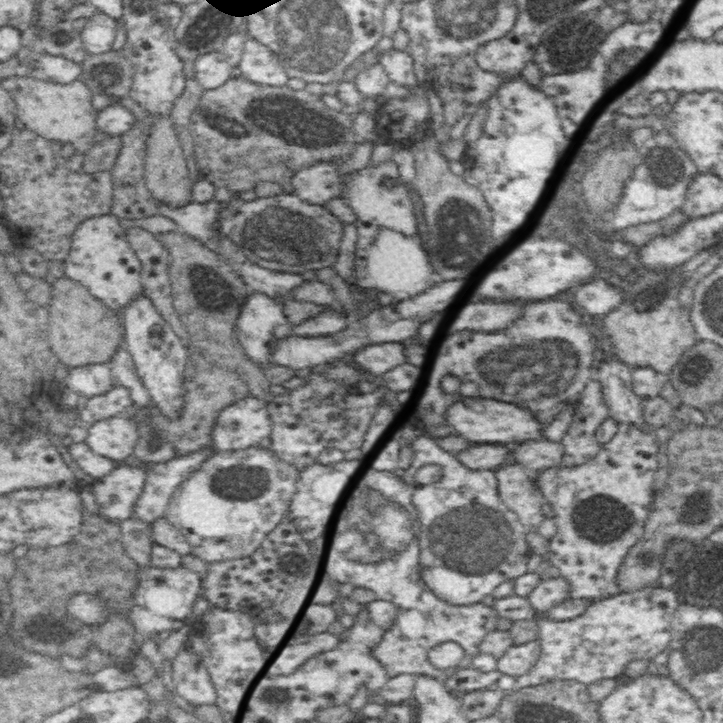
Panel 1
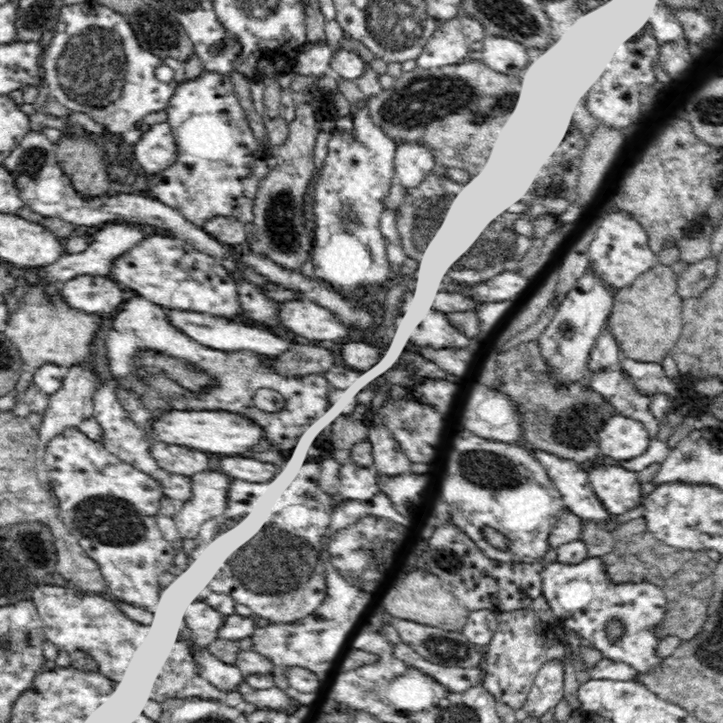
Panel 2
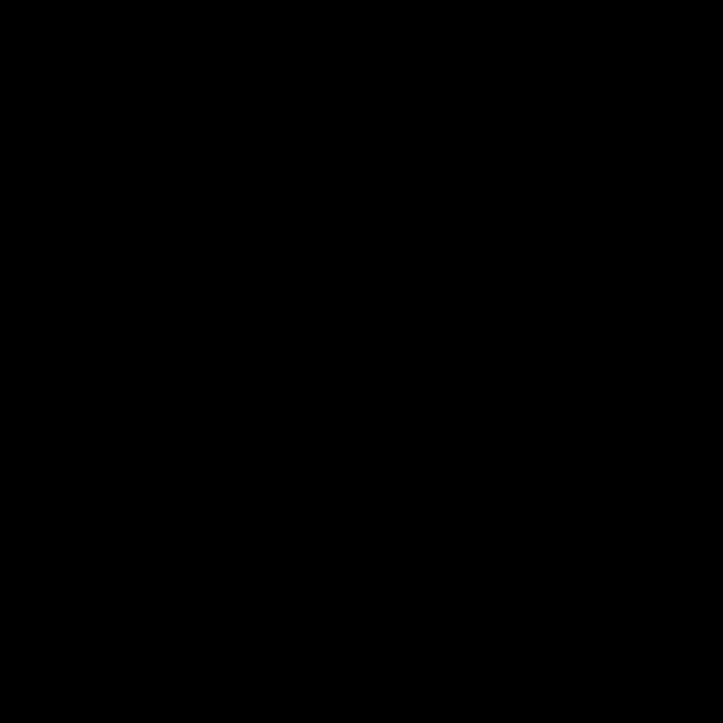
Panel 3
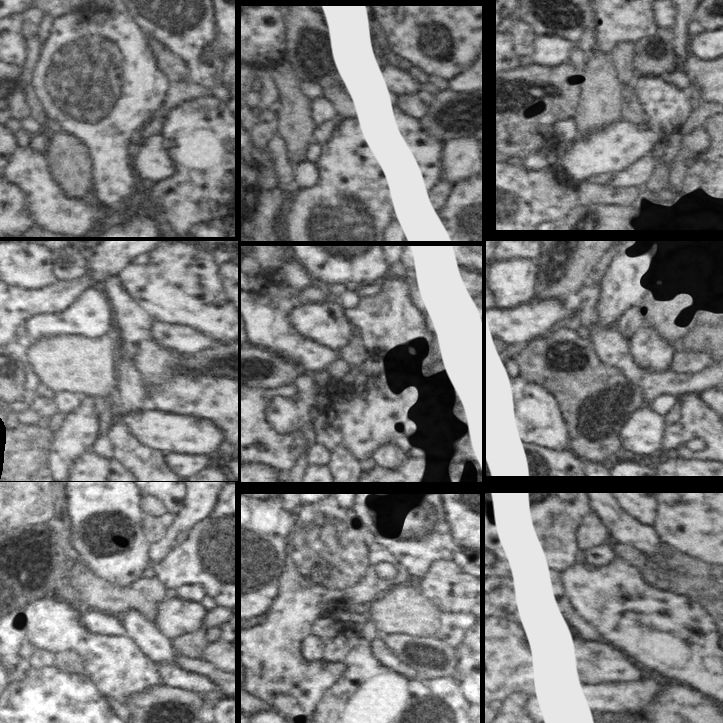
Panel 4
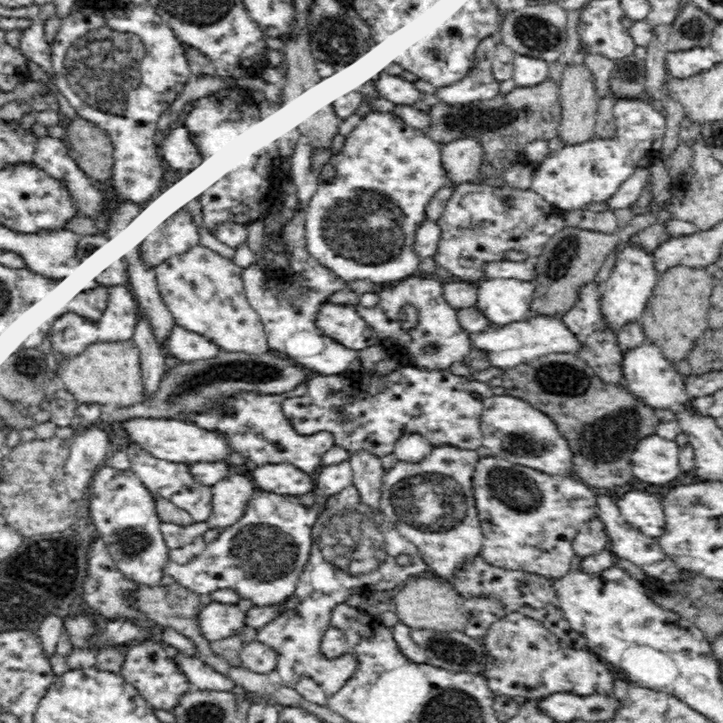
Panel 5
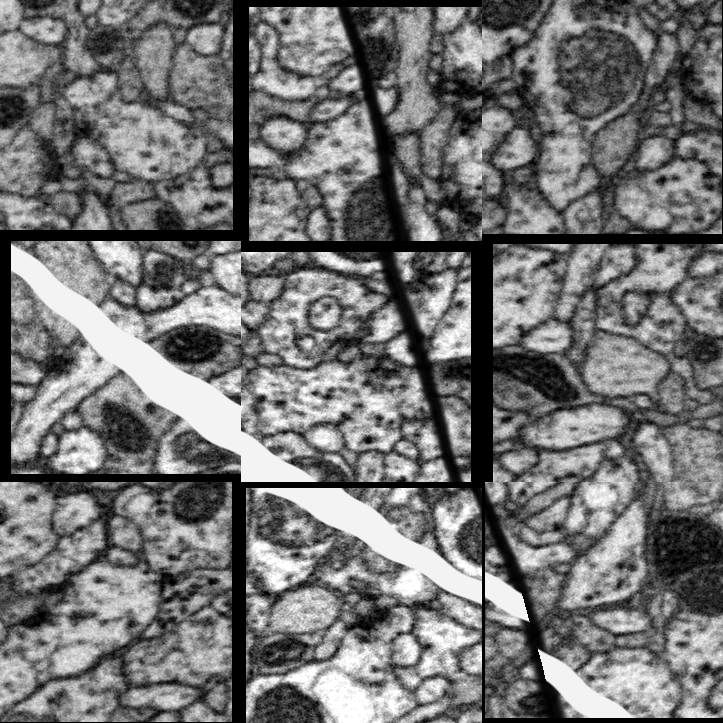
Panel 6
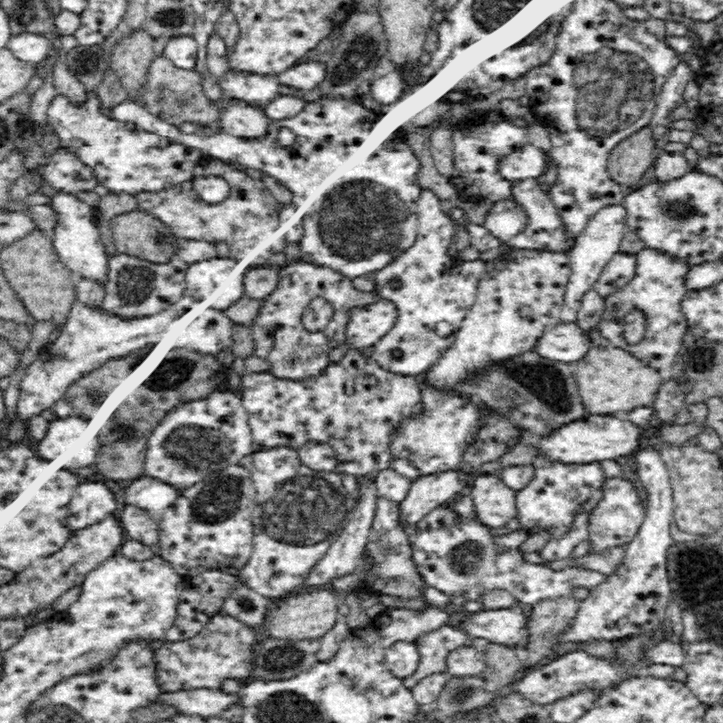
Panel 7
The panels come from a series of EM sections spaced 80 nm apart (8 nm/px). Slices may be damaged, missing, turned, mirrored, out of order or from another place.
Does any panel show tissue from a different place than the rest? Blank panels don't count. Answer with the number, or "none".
none

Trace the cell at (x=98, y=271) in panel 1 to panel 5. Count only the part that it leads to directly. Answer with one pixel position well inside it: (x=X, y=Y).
(x=700, y=250)

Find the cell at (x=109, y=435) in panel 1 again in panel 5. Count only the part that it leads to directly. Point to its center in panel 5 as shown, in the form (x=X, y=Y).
(x=657, y=461)

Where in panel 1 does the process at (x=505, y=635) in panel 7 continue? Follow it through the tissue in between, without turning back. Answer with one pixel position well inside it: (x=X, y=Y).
(x=549, y=593)

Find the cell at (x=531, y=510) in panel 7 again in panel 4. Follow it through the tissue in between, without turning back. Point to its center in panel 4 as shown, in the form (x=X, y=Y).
(x=154, y=475)

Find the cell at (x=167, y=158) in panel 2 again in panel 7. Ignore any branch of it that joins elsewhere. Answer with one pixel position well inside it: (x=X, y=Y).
(x=527, y=163)

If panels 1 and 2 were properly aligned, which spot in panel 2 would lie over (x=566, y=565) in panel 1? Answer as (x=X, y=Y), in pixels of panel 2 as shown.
(x=149, y=567)

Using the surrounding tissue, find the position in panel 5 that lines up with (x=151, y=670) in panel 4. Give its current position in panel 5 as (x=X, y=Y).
(x=183, y=672)

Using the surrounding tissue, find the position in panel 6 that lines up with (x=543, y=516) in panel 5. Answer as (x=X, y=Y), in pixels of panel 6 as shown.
(x=174, y=519)

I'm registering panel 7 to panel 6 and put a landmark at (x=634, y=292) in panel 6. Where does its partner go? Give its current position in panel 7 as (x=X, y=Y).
(x=639, y=301)

